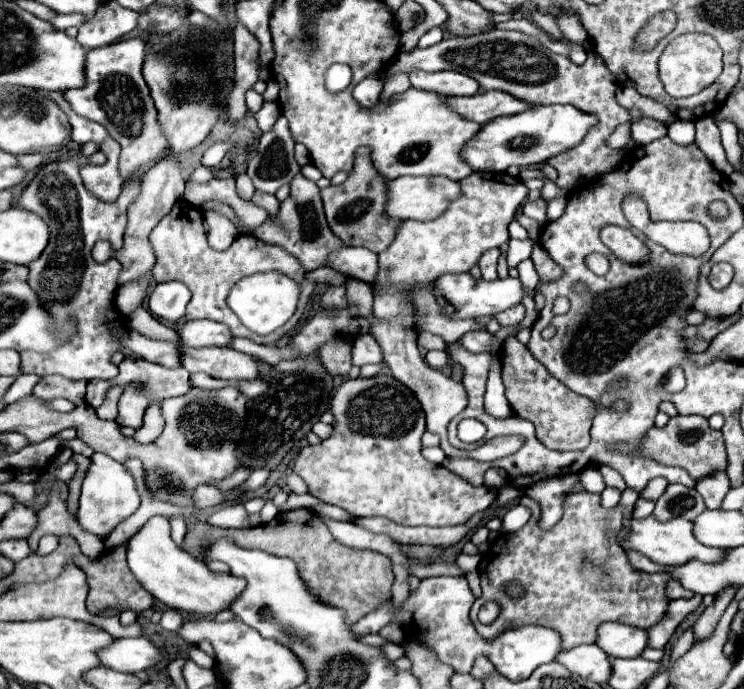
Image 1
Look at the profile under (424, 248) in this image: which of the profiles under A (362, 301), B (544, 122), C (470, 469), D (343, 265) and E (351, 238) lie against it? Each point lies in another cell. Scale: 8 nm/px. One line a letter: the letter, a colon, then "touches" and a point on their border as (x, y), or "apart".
A: touches (372, 302)
B: touches (490, 172)
C: touches (457, 458)
D: touches (378, 269)
E: touches (393, 239)

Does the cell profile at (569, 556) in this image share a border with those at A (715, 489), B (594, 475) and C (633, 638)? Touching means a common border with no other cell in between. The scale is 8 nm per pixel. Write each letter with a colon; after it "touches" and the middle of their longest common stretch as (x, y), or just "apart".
A: apart
B: touches (592, 493)
C: touches (620, 623)

